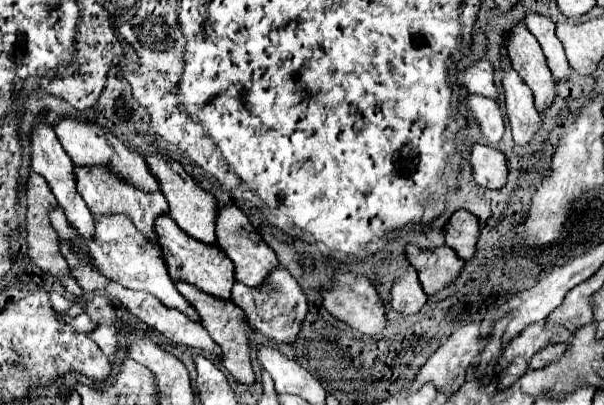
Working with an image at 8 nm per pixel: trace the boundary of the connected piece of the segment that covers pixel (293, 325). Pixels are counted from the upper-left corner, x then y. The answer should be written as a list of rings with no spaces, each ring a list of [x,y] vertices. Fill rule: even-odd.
[[[277,267],[267,277],[267,283],[259,289],[245,287],[243,283],[235,283],[231,299],[233,299],[235,305],[239,305],[245,311],[245,317],[247,317],[249,325],[253,329],[261,331],[263,335],[267,335],[267,339],[275,341],[277,345],[297,341],[299,331],[301,331],[301,323],[307,315],[307,301],[305,301],[305,295],[303,295],[299,283],[283,267]]]

